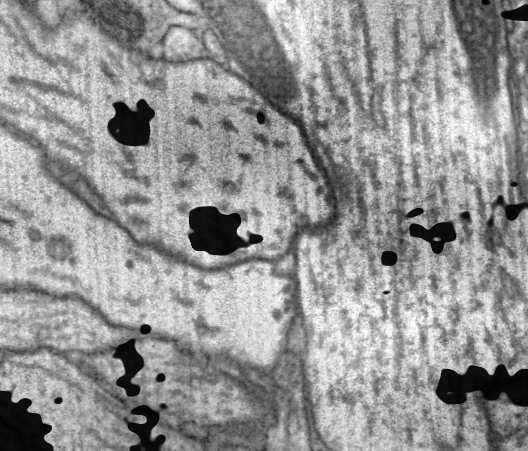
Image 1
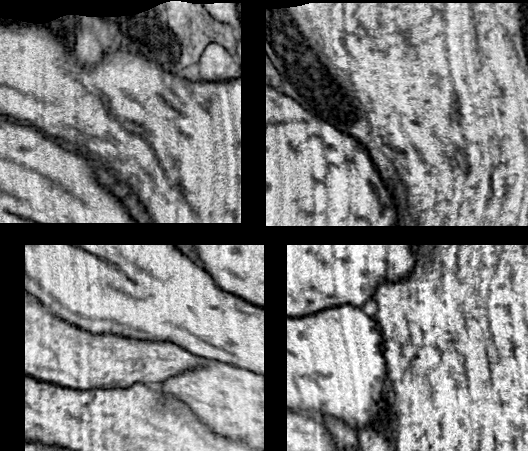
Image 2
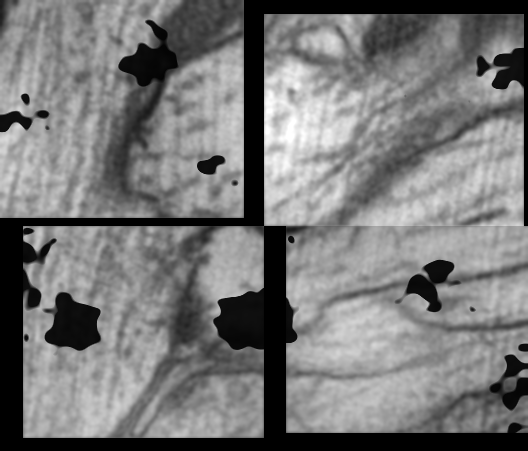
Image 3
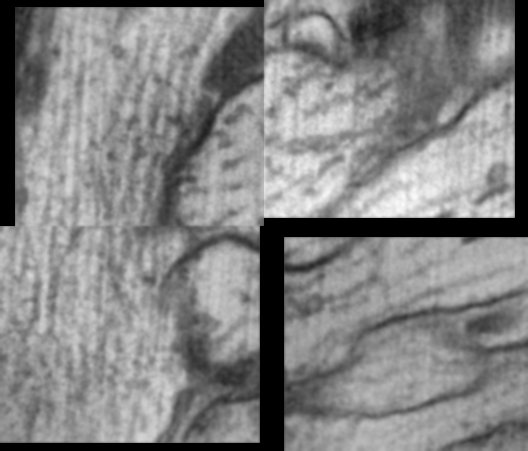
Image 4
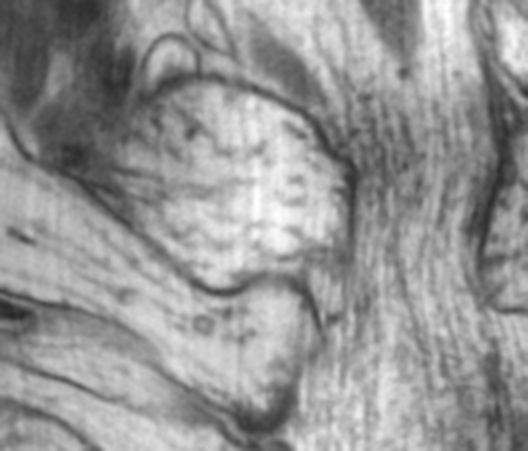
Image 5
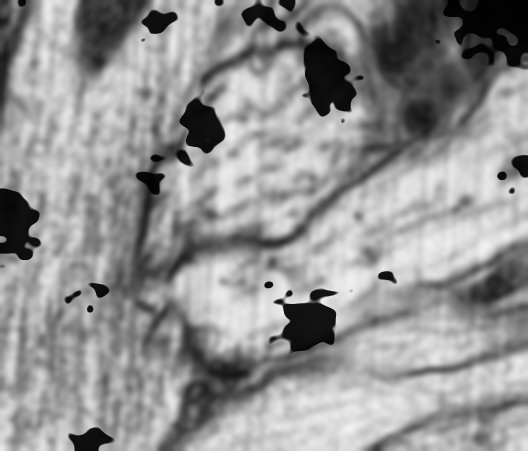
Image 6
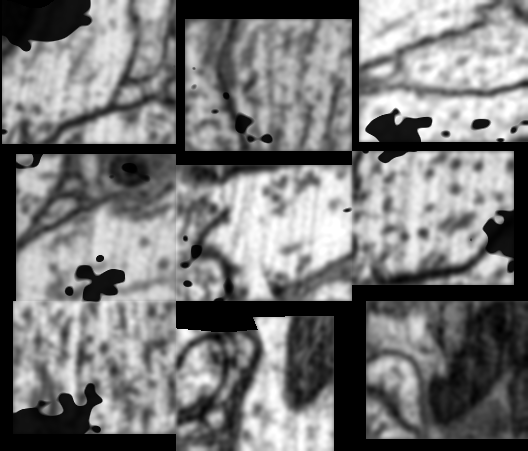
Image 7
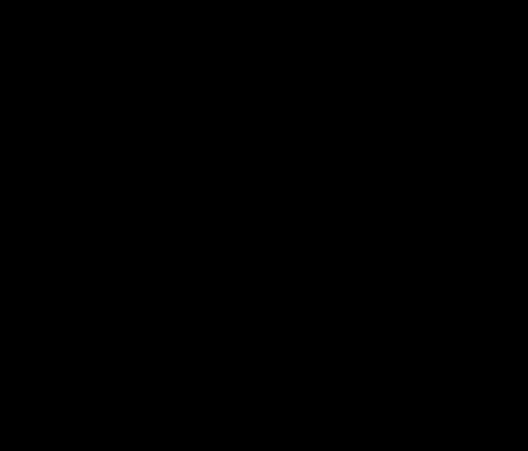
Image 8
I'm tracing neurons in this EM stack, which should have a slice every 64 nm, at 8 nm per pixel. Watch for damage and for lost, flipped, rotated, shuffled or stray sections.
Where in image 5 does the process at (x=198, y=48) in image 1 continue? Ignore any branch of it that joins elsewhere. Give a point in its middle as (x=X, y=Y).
(x=168, y=57)

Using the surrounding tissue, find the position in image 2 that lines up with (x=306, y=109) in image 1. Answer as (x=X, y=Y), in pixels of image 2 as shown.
(x=366, y=130)

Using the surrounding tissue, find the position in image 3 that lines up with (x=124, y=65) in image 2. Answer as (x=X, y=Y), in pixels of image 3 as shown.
(x=417, y=49)

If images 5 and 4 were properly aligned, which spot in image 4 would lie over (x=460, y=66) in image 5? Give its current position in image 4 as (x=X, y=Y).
(x=49, y=41)

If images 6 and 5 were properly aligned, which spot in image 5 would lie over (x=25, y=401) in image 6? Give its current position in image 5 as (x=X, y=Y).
(x=461, y=430)

